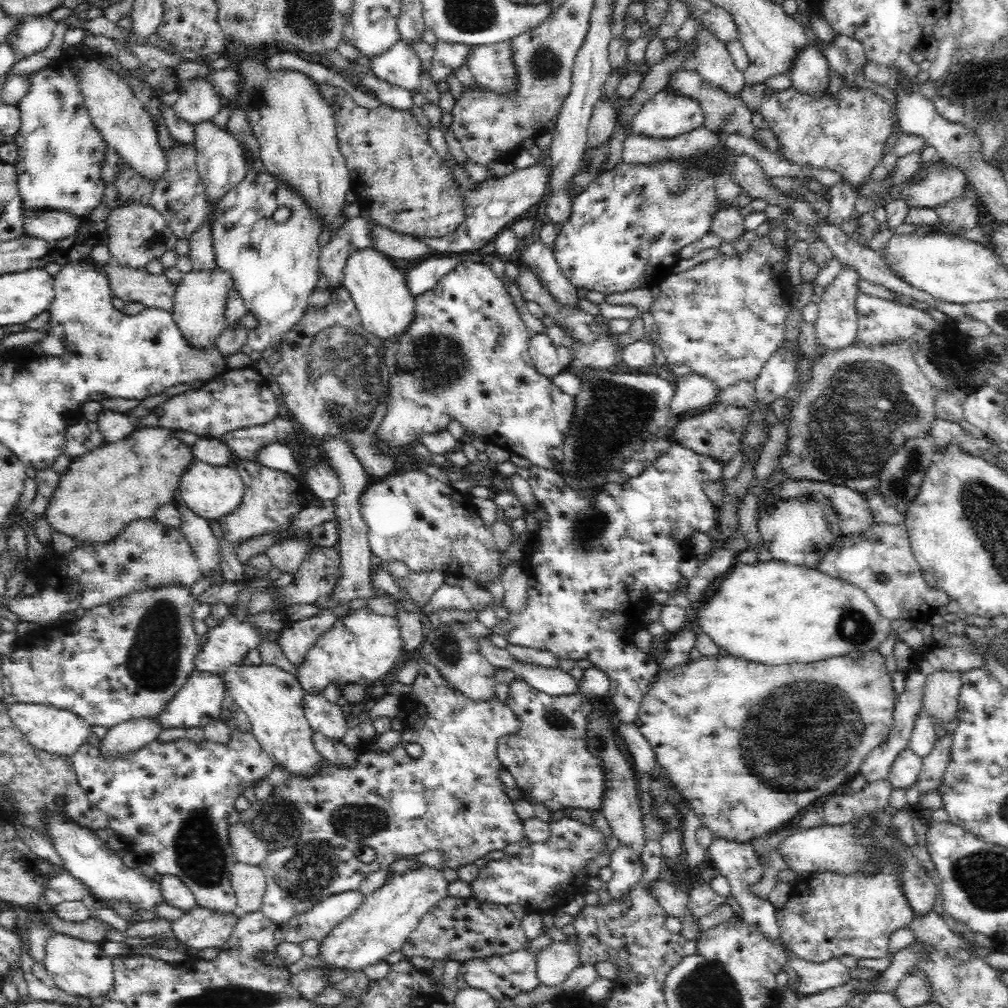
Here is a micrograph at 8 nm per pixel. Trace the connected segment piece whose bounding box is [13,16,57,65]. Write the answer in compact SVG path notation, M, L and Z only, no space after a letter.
M40 16L30 17L16 33L13 56L20 64L20 60L34 52L44 51L52 42L57 23Z

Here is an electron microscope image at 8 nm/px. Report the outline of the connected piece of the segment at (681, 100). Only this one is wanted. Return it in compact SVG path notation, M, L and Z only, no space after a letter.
M662 89L640 104L635 116L630 121L634 133L655 139L669 139L686 135L688 132L706 128L706 120L701 104L690 97L678 96L672 89Z

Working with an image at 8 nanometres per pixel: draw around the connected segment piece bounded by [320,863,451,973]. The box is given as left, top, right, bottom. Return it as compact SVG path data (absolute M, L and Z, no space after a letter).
M422 863L421 866L410 868L403 873L389 873L386 882L365 895L363 903L347 916L331 933L326 940L320 943L321 957L330 964L338 967L338 972L346 973L349 970L362 971L366 966L380 963L388 954L400 951L408 936L416 930L422 917L438 903L449 896L449 882L442 875L443 869L433 868Z

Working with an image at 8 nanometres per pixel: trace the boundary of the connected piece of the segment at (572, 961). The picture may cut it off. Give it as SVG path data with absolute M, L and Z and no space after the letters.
M554 941L538 954L538 984L552 988L568 982L574 970L581 966L578 957L577 948L562 941Z

